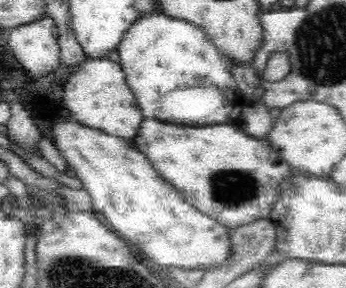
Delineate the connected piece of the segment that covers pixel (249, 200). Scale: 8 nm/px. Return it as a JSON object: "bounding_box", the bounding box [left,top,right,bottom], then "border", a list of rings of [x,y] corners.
{"bounding_box":[132,117,291,228],"border":[[[141,117],[132,143],[150,161],[159,176],[179,191],[185,202],[224,228],[264,221],[275,203],[279,181],[291,170],[277,152],[271,149],[265,138],[248,136],[237,123],[189,127],[153,117]]]}

